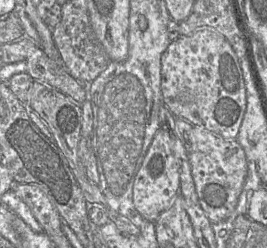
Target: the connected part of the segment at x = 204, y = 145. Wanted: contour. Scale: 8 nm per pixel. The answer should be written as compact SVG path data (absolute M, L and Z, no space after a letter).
M193 126L187 156L199 203L214 224L226 220L235 211L247 177L245 152L237 140L225 139L209 130Z

